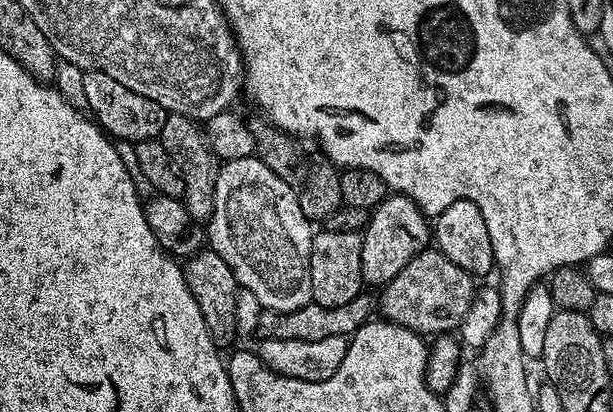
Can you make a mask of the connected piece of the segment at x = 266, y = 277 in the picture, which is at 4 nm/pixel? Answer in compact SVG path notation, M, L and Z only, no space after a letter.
M256 155L226 160L218 167L217 181L215 182L215 210L207 221L207 244L215 254L219 254L219 258L223 258L223 262L227 262L227 266L231 266L238 285L251 290L251 294L255 294L255 298L259 298L262 309L270 308L276 312L290 312L310 304L313 295L309 281L309 255L314 235L314 225L305 217L303 210L299 210L299 198L295 198L295 190L291 190L291 186L287 186L287 182L283 182L283 178L279 178L279 174L271 174L271 170L267 170L267 166L263 166L263 162L257 159Z

